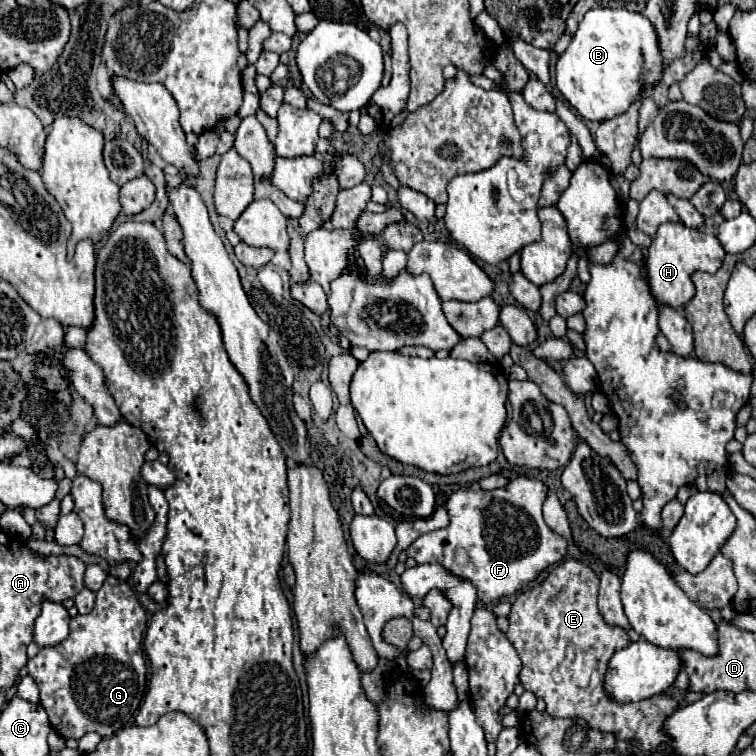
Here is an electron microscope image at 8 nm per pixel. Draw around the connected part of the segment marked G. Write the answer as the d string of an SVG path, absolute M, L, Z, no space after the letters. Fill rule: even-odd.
M108 573L102 589L96 593L96 605L88 615L76 615L70 621L70 635L54 645L42 647L40 653L28 659L28 673L38 681L40 703L44 705L50 723L64 739L80 739L94 731L102 737L112 737L136 715L146 693L146 657L142 637L146 631L146 609L140 605L128 581Z

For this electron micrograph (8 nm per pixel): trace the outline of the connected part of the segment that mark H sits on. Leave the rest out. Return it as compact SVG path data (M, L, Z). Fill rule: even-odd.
M680 221L662 223L648 251L650 253L646 259L646 269L648 269L650 293L654 295L656 305L668 305L672 309L682 309L694 297L696 289L690 279L694 271L716 273L722 267L722 261L726 257L726 251L724 247L720 247L720 241L716 239L716 235L708 235L698 229L688 229Z

